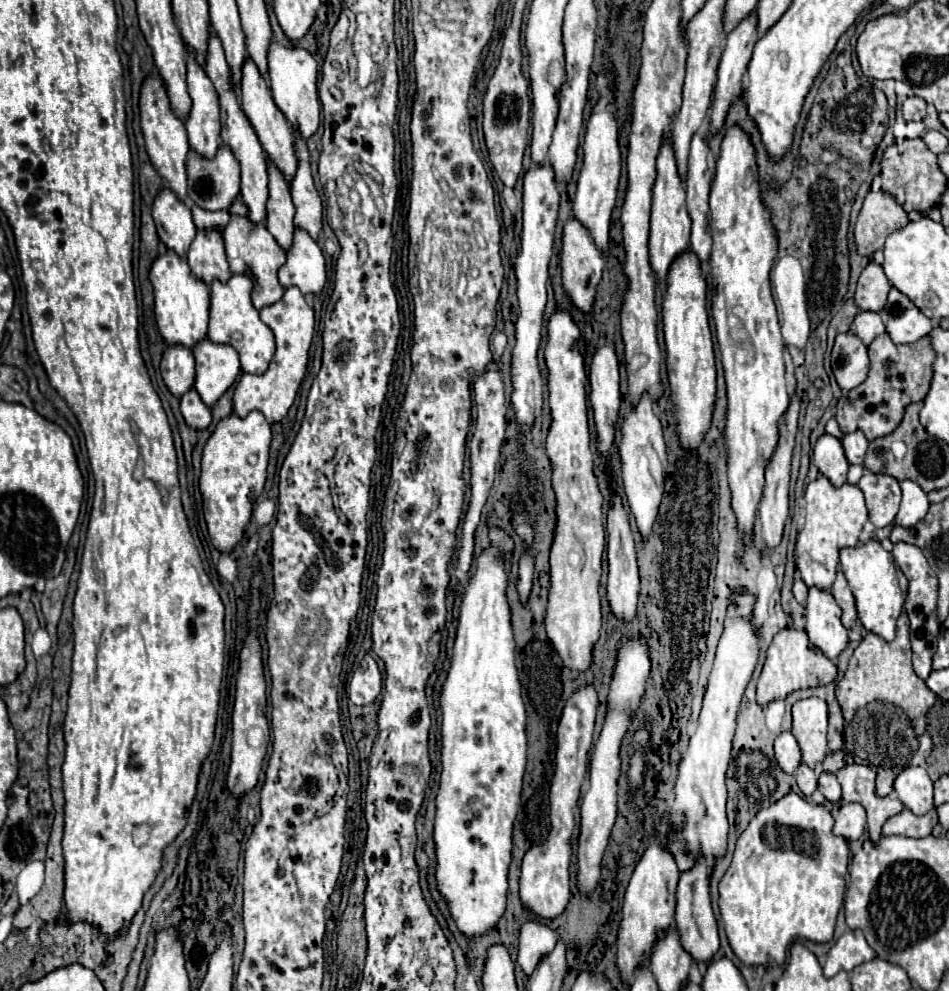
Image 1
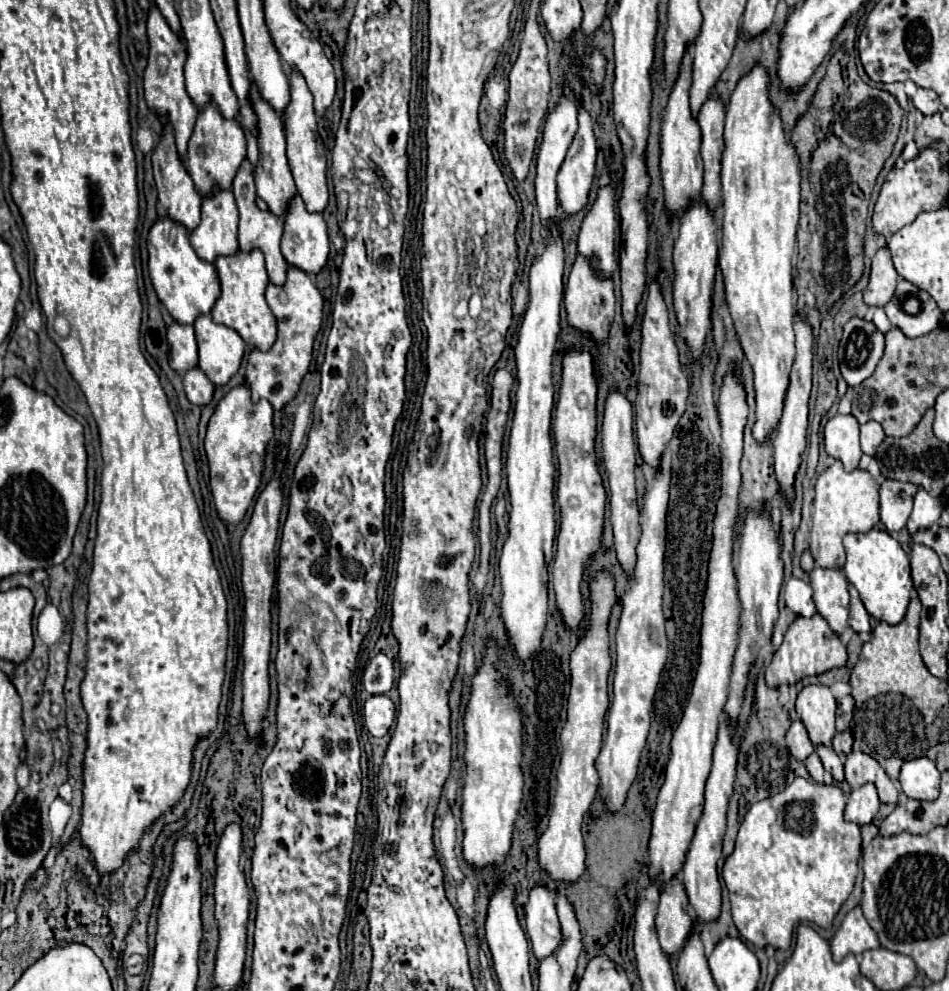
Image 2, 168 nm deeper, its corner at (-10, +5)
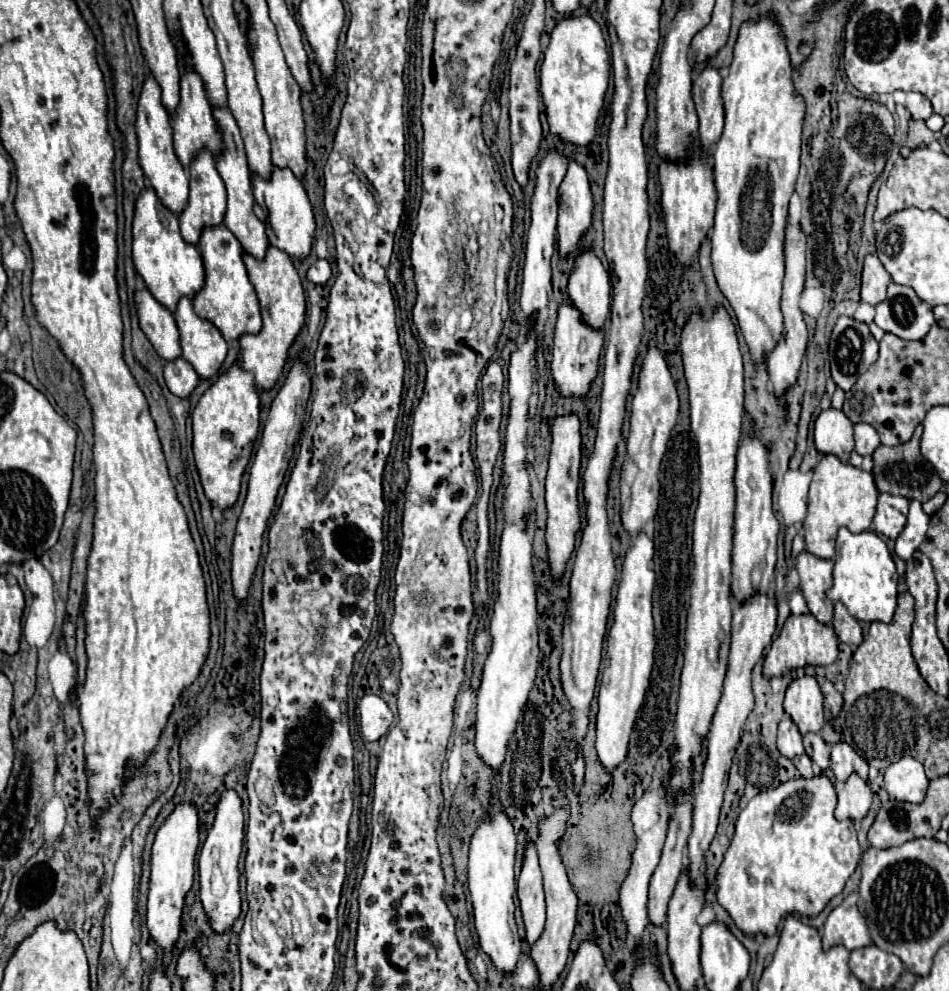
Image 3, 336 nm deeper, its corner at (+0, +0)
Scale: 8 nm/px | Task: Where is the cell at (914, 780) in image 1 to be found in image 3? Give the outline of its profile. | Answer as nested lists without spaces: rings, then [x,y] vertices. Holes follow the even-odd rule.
[[[911,756],[901,758],[885,770],[885,788],[893,800],[919,804],[925,800],[929,780],[923,772],[923,764]]]

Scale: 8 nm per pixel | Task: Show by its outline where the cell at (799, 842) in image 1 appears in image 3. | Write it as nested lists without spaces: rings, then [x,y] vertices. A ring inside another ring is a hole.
[[[815,776],[811,780],[787,780],[775,790],[757,794],[741,810],[731,846],[717,870],[717,902],[729,912],[735,926],[745,936],[775,936],[777,926],[785,916],[817,916],[827,902],[843,890],[845,882],[859,864],[861,848],[857,844],[853,822],[835,820],[835,804],[837,794],[831,780],[827,776]]]

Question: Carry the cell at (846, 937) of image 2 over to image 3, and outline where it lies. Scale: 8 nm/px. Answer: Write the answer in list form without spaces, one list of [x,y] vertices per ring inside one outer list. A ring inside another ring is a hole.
[[[849,894],[827,918],[823,926],[823,950],[845,946],[847,950],[865,948],[871,944],[865,918],[857,910],[857,894]]]

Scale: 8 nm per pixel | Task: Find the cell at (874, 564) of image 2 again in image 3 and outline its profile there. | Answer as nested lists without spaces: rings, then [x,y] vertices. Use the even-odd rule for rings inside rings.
[[[841,528],[835,550],[833,588],[827,596],[833,602],[843,602],[849,614],[861,622],[889,622],[897,606],[897,570],[887,544],[871,530],[853,534],[847,528]]]

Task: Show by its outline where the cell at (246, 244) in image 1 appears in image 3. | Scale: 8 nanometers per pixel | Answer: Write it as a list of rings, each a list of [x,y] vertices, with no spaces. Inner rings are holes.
[[[213,108],[213,114],[215,114],[215,120],[219,122],[221,130],[223,130],[223,138],[225,138],[225,152],[219,154],[215,158],[217,162],[217,170],[227,186],[227,214],[225,214],[225,226],[233,232],[233,236],[241,242],[243,250],[247,254],[251,254],[253,258],[257,260],[263,260],[265,254],[267,254],[267,248],[269,248],[269,242],[267,242],[267,234],[265,234],[265,224],[253,214],[253,184],[251,184],[251,172],[249,172],[249,166],[247,166],[247,156],[245,156],[245,146],[243,146],[243,140],[241,140],[241,134],[239,134],[239,128],[237,128],[237,122],[235,118],[231,116],[229,108],[223,108],[223,110],[217,110]]]

